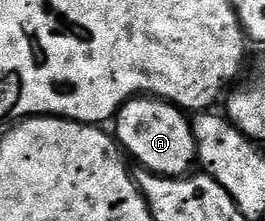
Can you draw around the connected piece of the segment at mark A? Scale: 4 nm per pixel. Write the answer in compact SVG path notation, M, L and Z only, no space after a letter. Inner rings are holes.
M131 98L114 119L114 137L125 155L137 167L160 174L163 178L183 178L196 162L196 145L189 115L163 98ZM133 158L133 159L132 159ZM192 166L192 167L191 167Z

